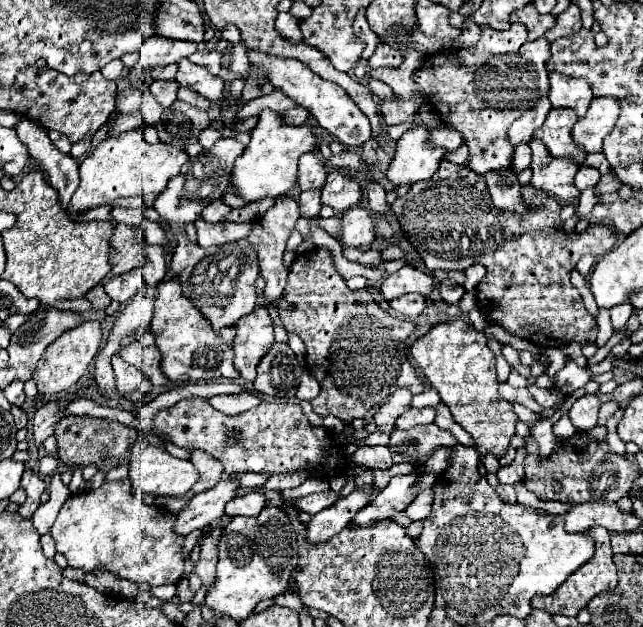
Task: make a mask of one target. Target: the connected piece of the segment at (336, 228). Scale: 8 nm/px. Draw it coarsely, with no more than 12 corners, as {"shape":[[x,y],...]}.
{"shape":[[321,218],[318,225],[340,242],[340,220]]}

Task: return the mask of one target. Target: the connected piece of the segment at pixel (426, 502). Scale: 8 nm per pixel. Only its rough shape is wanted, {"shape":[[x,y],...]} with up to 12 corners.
{"shape":[[424,490],[406,508],[410,520],[424,520],[430,514],[432,492]]}

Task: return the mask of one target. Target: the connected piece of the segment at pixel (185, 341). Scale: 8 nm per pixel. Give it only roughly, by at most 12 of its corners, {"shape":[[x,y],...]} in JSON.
{"shape":[[176,278],[150,330],[172,382],[238,378],[234,328],[214,332]]}

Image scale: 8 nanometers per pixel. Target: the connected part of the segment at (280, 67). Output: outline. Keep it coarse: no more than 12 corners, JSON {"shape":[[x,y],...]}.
{"shape":[[246,48],[274,88],[344,146],[370,140],[370,122],[334,82],[294,58]]}

